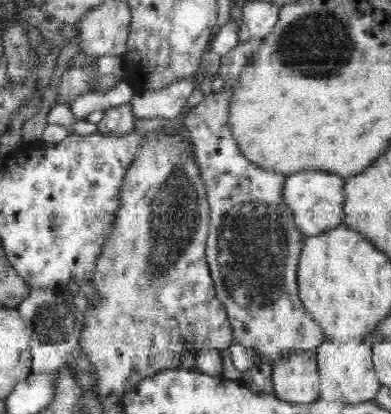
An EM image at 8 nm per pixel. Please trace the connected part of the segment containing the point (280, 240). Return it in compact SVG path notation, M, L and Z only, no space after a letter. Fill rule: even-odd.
M251 38L239 42L221 58L219 74L226 86L222 92L212 92L184 117L195 140L196 160L200 163L201 177L206 190L210 210L206 259L210 267L215 293L227 309L234 342L253 348L261 359L276 360L288 354L313 352L326 339L322 327L312 318L299 297L298 266L303 242L307 235L296 229L295 216L283 198L286 174L268 167L256 166L243 156L240 146L232 136L228 123L230 98L240 86L241 74L250 64L252 56L262 44L261 39Z

